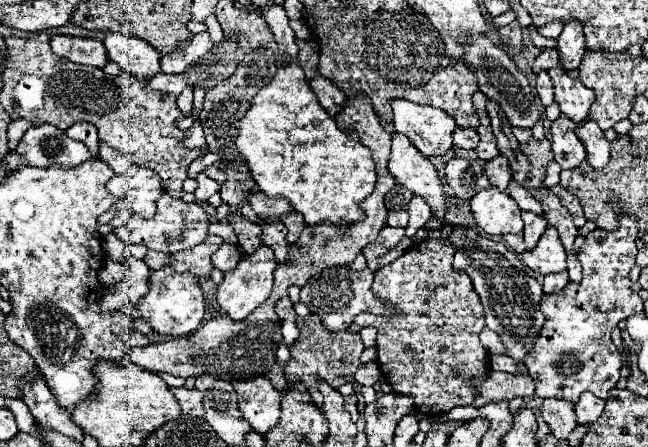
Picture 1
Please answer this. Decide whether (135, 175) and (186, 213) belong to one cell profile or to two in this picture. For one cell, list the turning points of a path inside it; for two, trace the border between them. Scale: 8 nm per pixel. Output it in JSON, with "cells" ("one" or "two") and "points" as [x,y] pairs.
{"cells":"two","points":[[133,215],[141,216],[142,218],[147,219],[153,218],[157,212],[157,201],[159,200],[161,193]]}

